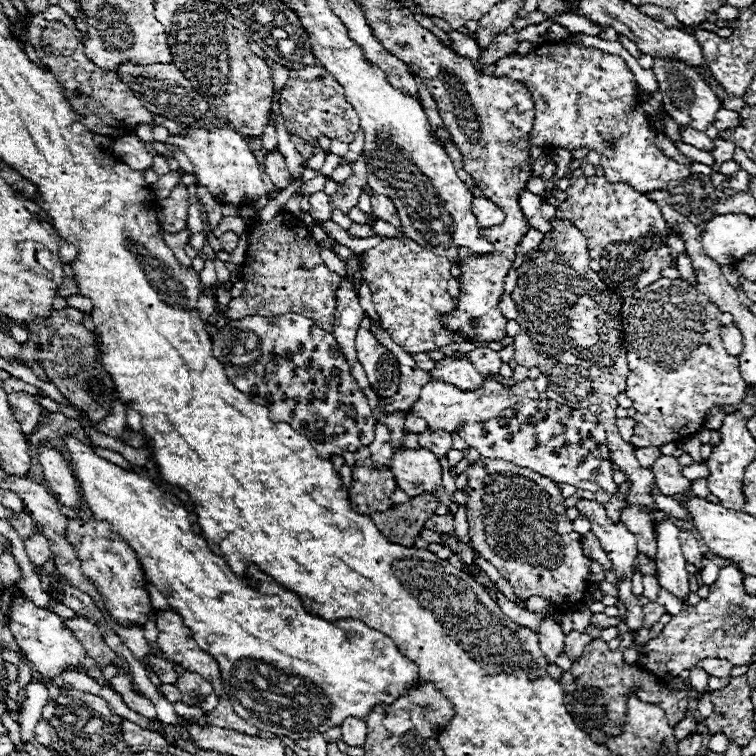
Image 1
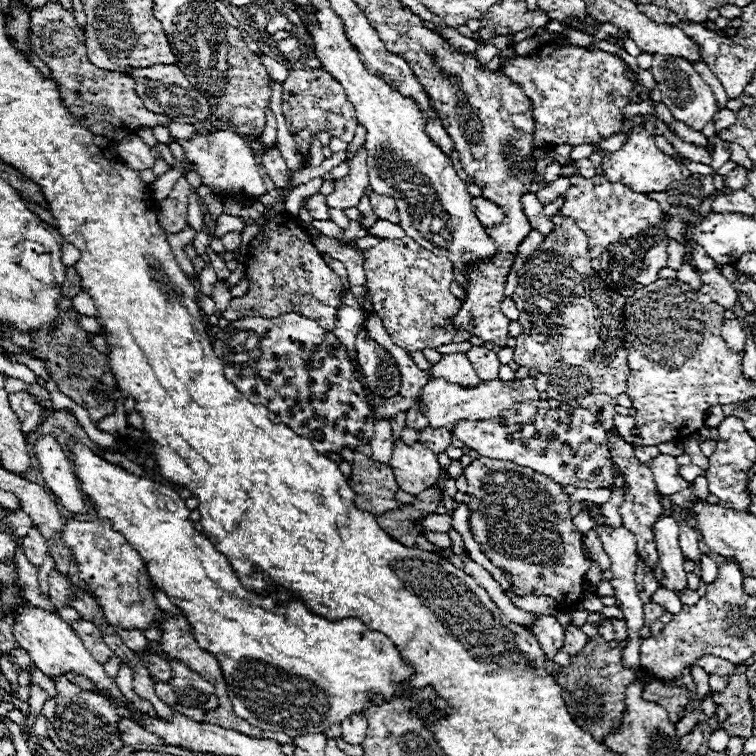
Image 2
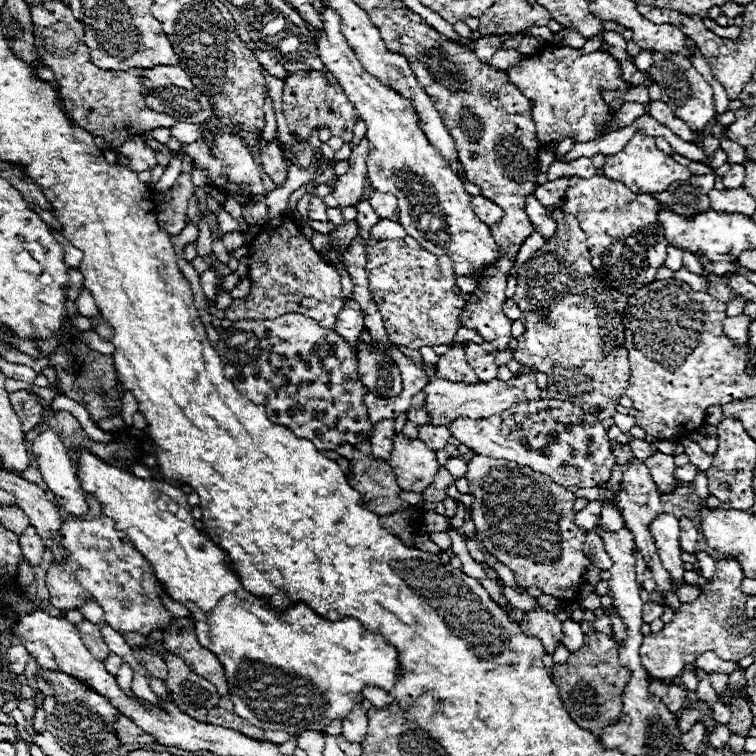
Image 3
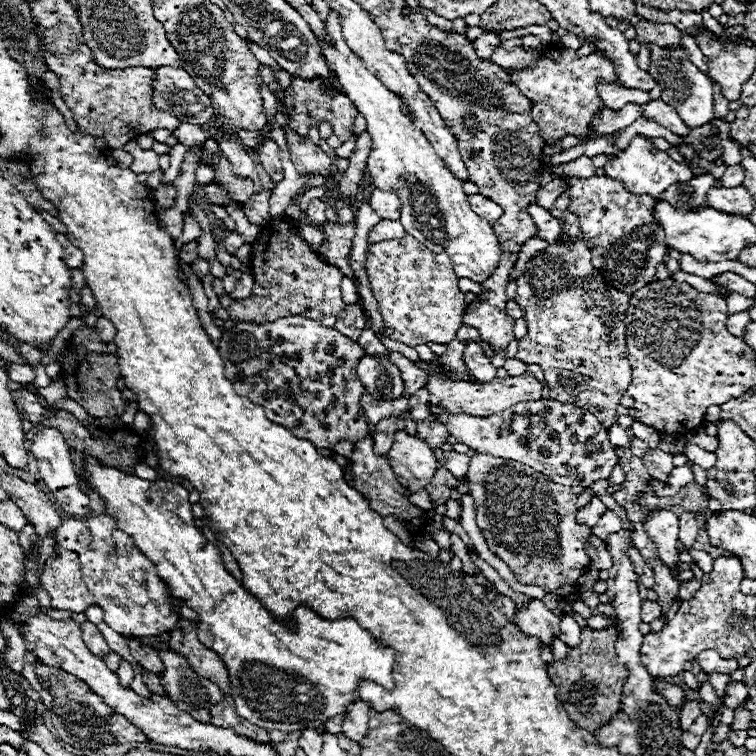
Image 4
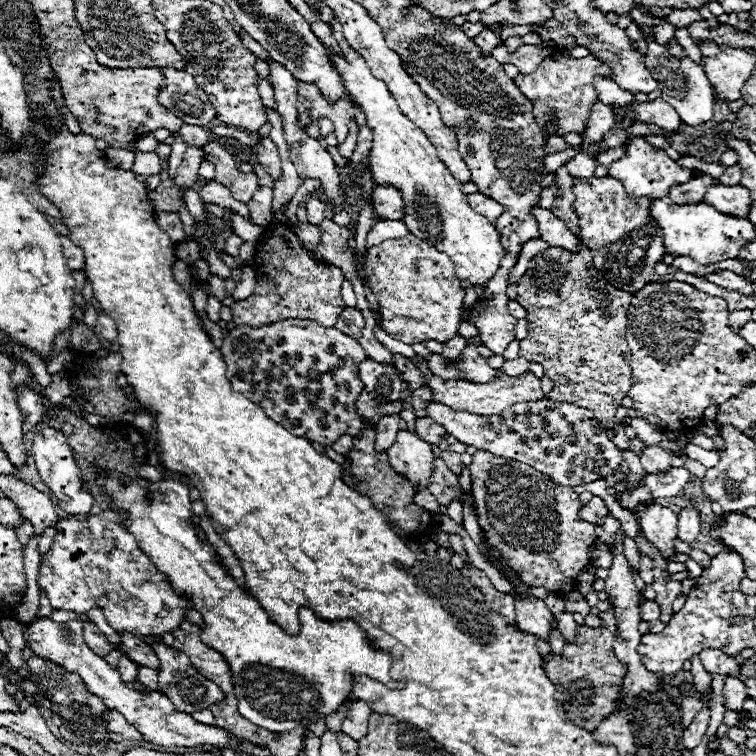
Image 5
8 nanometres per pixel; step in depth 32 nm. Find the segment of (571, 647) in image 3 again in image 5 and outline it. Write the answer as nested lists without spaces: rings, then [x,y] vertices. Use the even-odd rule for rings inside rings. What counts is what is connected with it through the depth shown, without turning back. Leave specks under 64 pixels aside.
[[[562,612],[562,614],[558,614],[558,628],[560,628],[560,632],[562,632],[562,638],[566,640],[566,642],[576,642],[576,622],[574,622],[574,618],[572,618],[572,614],[570,612]]]

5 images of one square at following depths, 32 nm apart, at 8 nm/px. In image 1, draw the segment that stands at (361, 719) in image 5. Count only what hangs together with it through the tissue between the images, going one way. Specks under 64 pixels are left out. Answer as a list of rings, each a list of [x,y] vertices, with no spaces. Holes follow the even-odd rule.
[[[352,716],[346,718],[340,730],[342,730],[342,742],[346,742],[348,746],[362,746],[366,740],[366,722],[358,718],[352,718]]]

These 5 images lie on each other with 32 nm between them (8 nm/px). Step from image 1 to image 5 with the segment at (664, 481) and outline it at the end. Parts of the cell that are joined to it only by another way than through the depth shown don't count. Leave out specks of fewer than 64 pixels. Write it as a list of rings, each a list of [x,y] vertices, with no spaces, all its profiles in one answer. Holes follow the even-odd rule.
[[[660,446],[644,448],[644,452],[640,454],[640,462],[648,474],[662,474],[662,470],[672,468],[670,458],[672,458],[672,454],[668,454]]]

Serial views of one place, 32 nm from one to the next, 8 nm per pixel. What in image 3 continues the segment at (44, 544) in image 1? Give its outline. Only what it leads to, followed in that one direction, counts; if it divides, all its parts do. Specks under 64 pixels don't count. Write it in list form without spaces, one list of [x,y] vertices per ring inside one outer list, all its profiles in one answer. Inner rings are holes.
[[[28,526],[26,532],[20,536],[20,546],[22,546],[22,556],[30,564],[38,566],[42,562],[42,554],[44,554],[46,546],[44,546],[44,540],[38,536],[34,526]]]

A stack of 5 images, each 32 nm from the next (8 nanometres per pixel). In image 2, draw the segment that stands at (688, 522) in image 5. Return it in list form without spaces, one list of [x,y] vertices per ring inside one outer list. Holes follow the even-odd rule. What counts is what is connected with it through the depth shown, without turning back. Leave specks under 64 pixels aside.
[[[686,524],[680,526],[680,548],[684,552],[684,556],[688,560],[692,560],[694,564],[700,564],[700,548],[698,548],[698,532],[696,528],[690,528]]]

